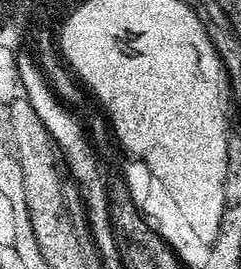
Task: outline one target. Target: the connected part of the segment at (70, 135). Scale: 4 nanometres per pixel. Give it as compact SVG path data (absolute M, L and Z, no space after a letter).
M19 54L16 55L16 60L18 83L23 91L23 96L35 110L35 114L52 138L53 144L60 150L66 169L69 168L72 178L76 181L74 183L81 194L86 225L88 230L91 230L93 238L91 242L94 249L96 250L100 246L113 246L113 237L108 223L107 202L109 201L109 195L105 193L103 185L106 175L97 166L94 143L89 139L84 125L81 126L78 120L57 100L54 89L41 82L41 78L39 78L37 70L33 68L31 60L27 56L20 56Z

